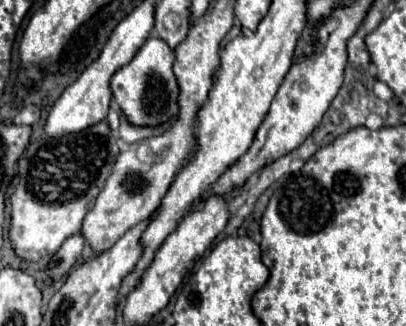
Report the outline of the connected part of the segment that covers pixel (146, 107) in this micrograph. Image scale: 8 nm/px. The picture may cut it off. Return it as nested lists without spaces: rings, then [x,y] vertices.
[[[159,36],[147,38],[147,42],[139,48],[135,58],[125,64],[121,70],[115,72],[111,78],[111,90],[113,96],[121,108],[121,112],[127,116],[127,120],[135,126],[157,126],[161,122],[171,122],[177,116],[177,80],[173,74],[173,60],[175,54],[167,46],[165,40]]]

